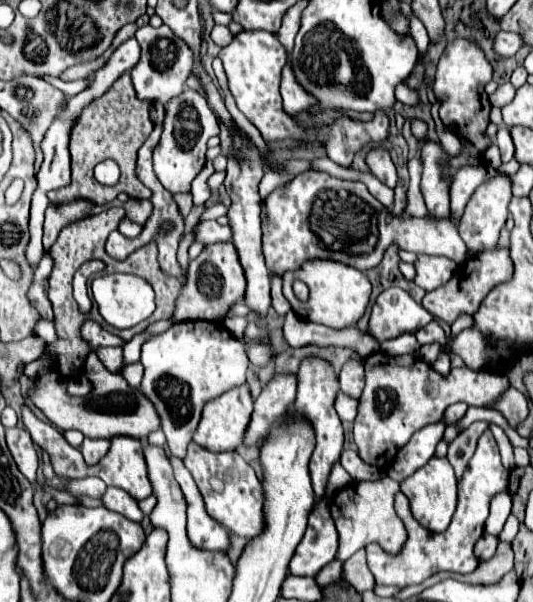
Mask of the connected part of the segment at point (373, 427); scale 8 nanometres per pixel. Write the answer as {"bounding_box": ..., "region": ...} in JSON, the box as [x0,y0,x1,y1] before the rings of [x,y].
{"bounding_box":[354,352,510,470],"region":[[[374,352],[364,360],[364,368],[366,386],[354,420],[354,442],[360,458],[380,470],[390,468],[398,450],[416,430],[442,420],[444,410],[450,404],[466,402],[468,406],[494,406],[510,388],[506,374],[452,368],[448,376],[442,376],[418,356],[388,356],[386,352]]]}

